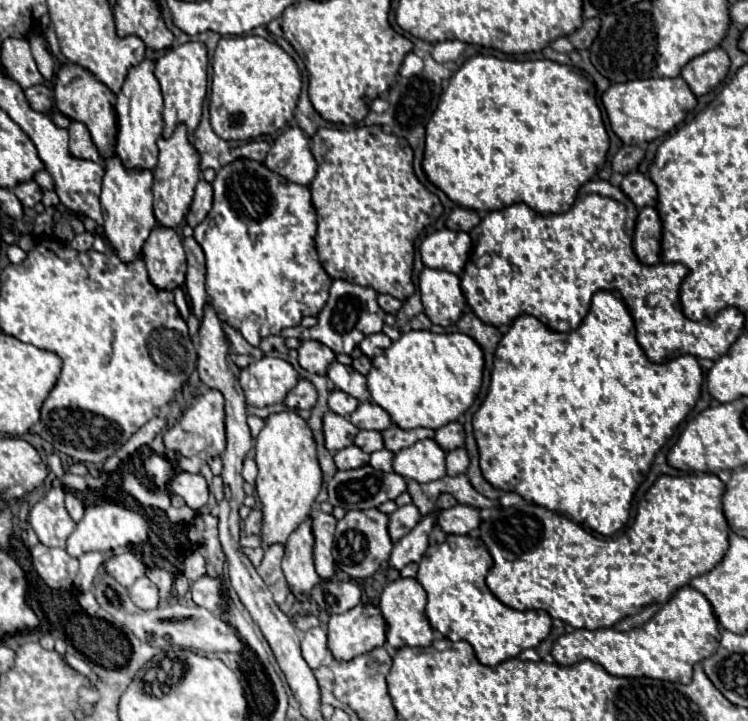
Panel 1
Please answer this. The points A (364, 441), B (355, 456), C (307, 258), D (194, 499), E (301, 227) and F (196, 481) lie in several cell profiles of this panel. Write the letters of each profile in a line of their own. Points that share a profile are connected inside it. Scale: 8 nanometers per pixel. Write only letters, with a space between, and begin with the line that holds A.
A
B
C E
D F

